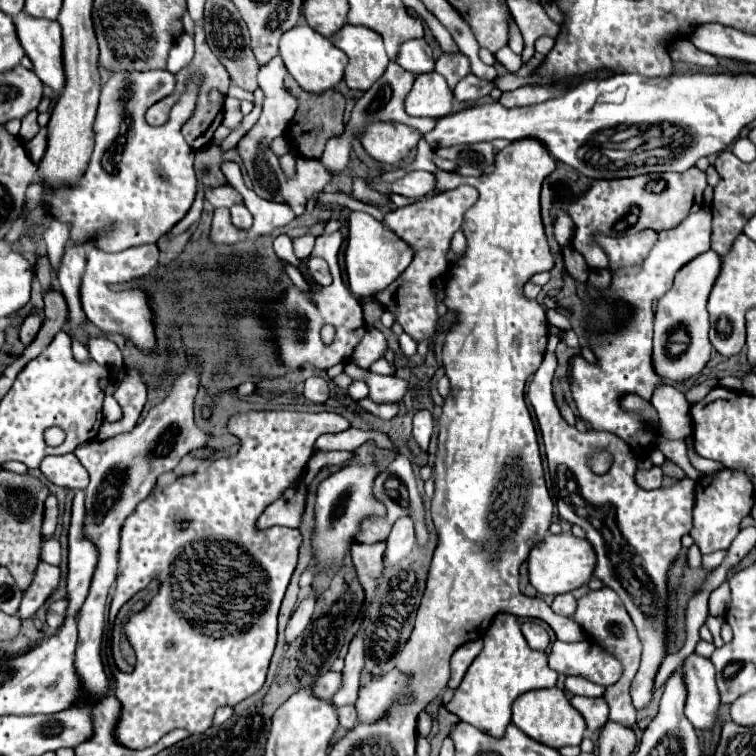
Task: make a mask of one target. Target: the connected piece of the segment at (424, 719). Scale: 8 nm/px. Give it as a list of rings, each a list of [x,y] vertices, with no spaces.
[[[424,710],[424,712],[420,712],[420,716],[418,716],[418,734],[424,736],[424,738],[428,738],[430,730],[432,730],[432,716],[430,716],[430,712]]]

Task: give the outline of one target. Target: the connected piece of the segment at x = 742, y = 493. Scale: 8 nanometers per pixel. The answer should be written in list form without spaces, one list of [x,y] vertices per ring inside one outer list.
[[[724,468],[714,474],[700,476],[700,480],[696,480],[696,502],[692,508],[694,528],[690,530],[690,536],[694,538],[700,552],[710,554],[716,550],[726,550],[740,532],[740,522],[744,516],[748,516],[752,504],[752,482],[744,474],[744,470]]]

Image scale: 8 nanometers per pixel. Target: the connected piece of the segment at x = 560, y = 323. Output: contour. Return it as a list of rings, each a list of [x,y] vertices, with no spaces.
[[[555,309],[546,310],[546,318],[549,324],[549,316],[552,316],[553,324],[560,329],[570,329],[571,324],[567,316],[558,312]]]

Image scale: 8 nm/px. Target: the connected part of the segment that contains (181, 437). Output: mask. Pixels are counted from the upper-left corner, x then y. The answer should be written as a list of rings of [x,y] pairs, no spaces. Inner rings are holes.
[[[186,362],[172,382],[170,394],[154,406],[148,416],[134,426],[130,432],[122,432],[104,442],[86,442],[74,450],[74,456],[90,474],[90,484],[86,494],[86,516],[84,516],[84,538],[88,538],[98,548],[98,564],[92,576],[88,598],[80,610],[78,618],[78,646],[76,646],[76,672],[92,698],[108,694],[108,678],[100,662],[100,644],[104,630],[104,606],[108,598],[108,588],[114,584],[118,574],[118,540],[120,528],[134,512],[138,502],[142,502],[156,486],[156,478],[172,470],[182,456],[196,448],[208,446],[208,432],[194,424],[192,406],[200,386],[202,368],[198,362]]]

